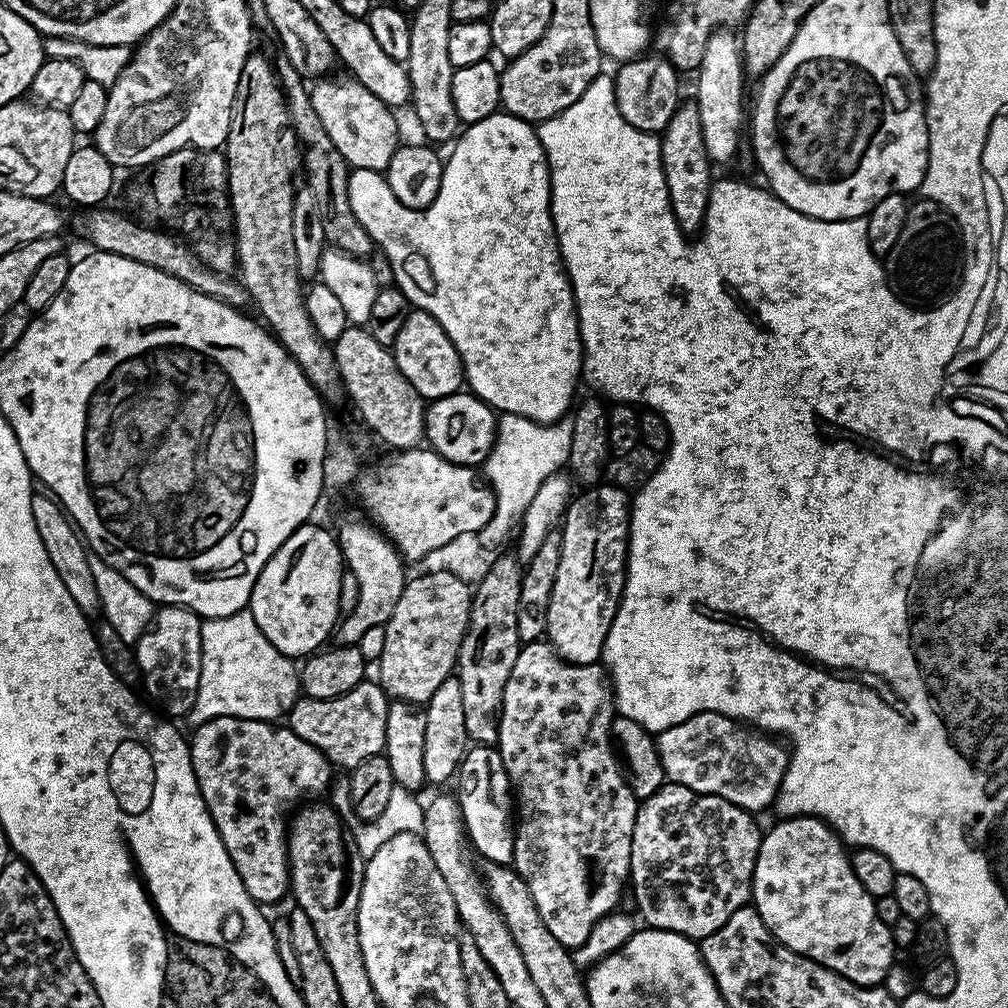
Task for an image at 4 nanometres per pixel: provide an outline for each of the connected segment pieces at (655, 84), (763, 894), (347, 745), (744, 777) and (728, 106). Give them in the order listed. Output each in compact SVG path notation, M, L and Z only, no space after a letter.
M644 54L637 59L623 61L617 67L620 69L614 72L612 85L618 114L622 114L622 118L626 118L626 122L630 122L630 126L638 130L660 134L682 103L679 80L681 77L669 60L665 60L659 54L648 55Z
M790 816L763 833L752 875L751 903L762 922L779 944L818 962L861 986L883 985L894 963L893 929L883 924L876 913L876 901L858 882L856 872L839 835L818 816Z
M365 682L354 686L354 690L342 694L338 698L330 698L329 700L297 699L296 703L286 713L286 724L294 734L298 734L298 738L310 742L310 746L317 748L333 765L339 766L341 764L345 770L351 770L371 756L383 753L386 742L386 718L388 717L389 703L390 697L380 687L379 683Z
M717 712L694 714L655 737L664 775L671 783L721 796L753 814L760 814L775 801L790 759L789 753L772 740L775 739Z
M717 30L706 42L706 50L702 54L702 62L698 69L700 81L696 84L696 96L694 103L698 106L698 118L702 118L702 140L706 142L708 159L713 162L728 160L736 152L740 144L740 123L745 123L746 110L744 114L744 62L742 59L742 44L732 30Z

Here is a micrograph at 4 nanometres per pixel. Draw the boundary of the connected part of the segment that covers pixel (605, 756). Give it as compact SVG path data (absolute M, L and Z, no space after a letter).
M528 642L521 647L518 659L514 661L514 670L510 670L506 690L502 694L500 733L496 739L500 757L506 766L508 781L512 783L514 789L514 804L518 809L518 819L514 824L512 864L519 876L526 882L526 886L534 898L534 906L538 906L538 914L542 914L542 922L546 922L546 930L550 930L550 934L554 934L554 938L558 938L560 945L569 950L580 949L587 943L595 924L619 905L616 903L620 900L620 891L623 888L625 891L626 881L630 876L630 842L634 834L638 801L630 790L630 786L624 781L620 761L614 751L613 719L614 692L610 687L610 677L603 663L569 664L547 642Z

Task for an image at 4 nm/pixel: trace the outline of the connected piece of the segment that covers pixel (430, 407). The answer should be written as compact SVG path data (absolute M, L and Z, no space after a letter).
M461 390L431 401L424 409L424 434L433 452L451 464L480 466L492 452L496 443L498 416L483 400L471 391Z

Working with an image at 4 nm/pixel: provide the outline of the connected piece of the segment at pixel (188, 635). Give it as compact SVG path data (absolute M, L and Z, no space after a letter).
M179 604L160 606L155 609L151 624L139 633L139 639L134 644L142 688L172 718L187 717L194 706L196 691L199 689L199 675L202 674L201 623L201 617L189 608L181 608Z

